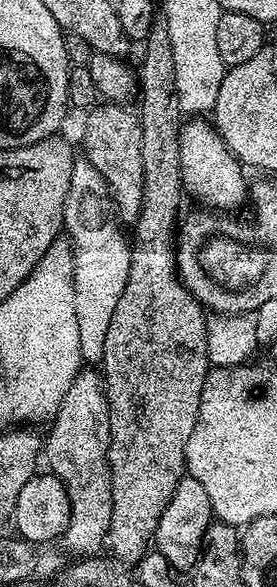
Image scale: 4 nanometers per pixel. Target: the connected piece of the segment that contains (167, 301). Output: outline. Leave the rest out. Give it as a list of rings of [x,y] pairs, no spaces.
[[[165,18],[155,19],[143,48],[146,49],[142,52],[142,65],[136,68],[136,88],[140,96],[142,92],[140,158],[144,158],[144,194],[140,214],[132,225],[134,238],[132,234],[128,282],[112,313],[100,365],[106,386],[106,401],[110,407],[108,462],[112,482],[112,522],[108,548],[122,562],[137,562],[146,555],[154,539],[154,532],[158,529],[160,514],[182,481],[186,472],[188,438],[192,438],[192,430],[198,421],[200,394],[212,367],[206,337],[208,312],[182,284],[176,259],[174,219],[178,216],[178,207],[184,201],[184,189],[178,154],[180,105],[172,58],[172,38],[168,38],[168,22]]]

